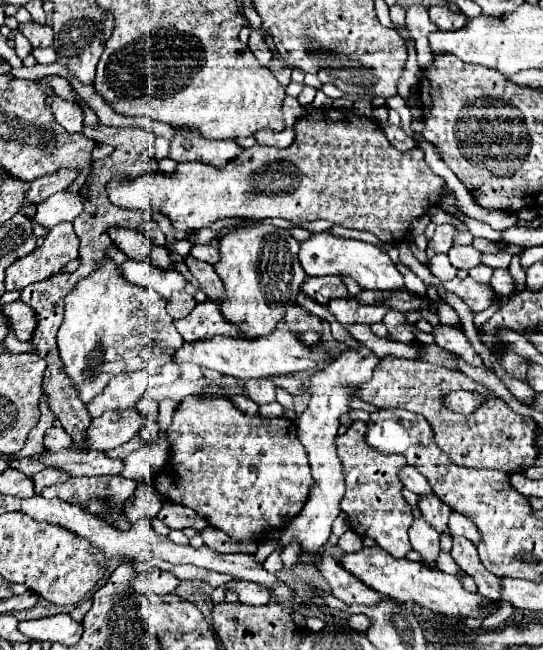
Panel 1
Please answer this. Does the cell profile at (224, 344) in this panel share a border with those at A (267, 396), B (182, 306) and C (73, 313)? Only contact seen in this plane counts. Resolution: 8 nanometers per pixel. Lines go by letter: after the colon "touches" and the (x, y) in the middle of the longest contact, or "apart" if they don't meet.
A: touches (257, 378)
B: apart
C: touches (175, 351)

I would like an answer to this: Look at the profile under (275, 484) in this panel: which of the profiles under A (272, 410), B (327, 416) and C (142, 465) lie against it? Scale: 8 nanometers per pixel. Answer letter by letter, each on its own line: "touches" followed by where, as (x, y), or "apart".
A: touches (270, 417)
B: touches (310, 472)
C: touches (167, 456)

